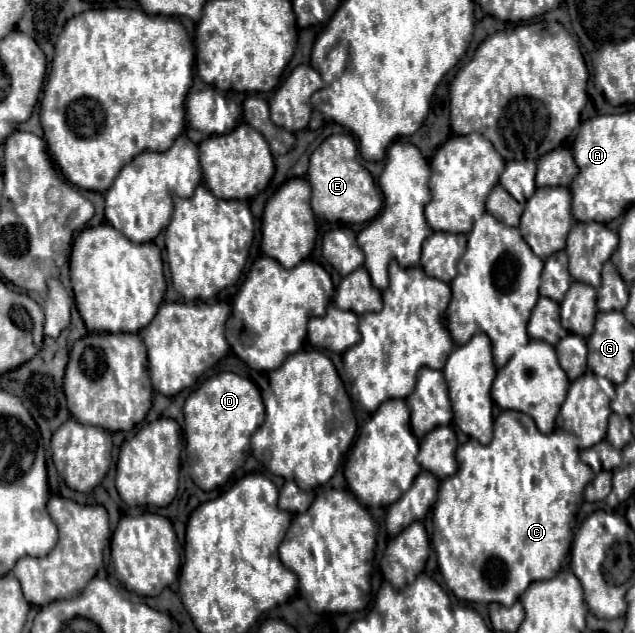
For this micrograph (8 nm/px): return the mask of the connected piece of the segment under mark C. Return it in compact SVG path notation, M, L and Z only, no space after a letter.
M504 410L496 420L494 420L494 438L490 444L482 446L480 442L474 442L468 440L466 444L462 444L456 452L456 460L460 464L458 472L446 480L442 480L440 484L440 492L438 492L438 502L434 506L434 534L432 534L432 544L434 544L434 550L436 550L436 556L438 556L438 566L440 566L440 572L442 572L442 578L446 582L446 586L452 590L452 594L458 598L458 600L466 600L466 602L500 602L504 606L512 606L520 594L526 590L526 586L530 586L530 582L536 582L536 580L546 580L546 578L554 578L554 574L558 574L560 570L560 564L570 548L570 538L572 538L572 532L570 532L570 524L576 516L576 510L578 506L584 502L584 488L588 482L592 482L594 478L594 472L590 470L588 464L584 464L578 456L578 438L566 430L554 430L552 434L542 434L534 420L528 416L528 414L522 414L522 412L516 412L516 410Z

